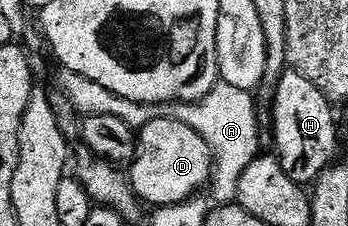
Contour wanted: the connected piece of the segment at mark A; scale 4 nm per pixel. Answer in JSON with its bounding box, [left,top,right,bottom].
[58,69,261,205]

